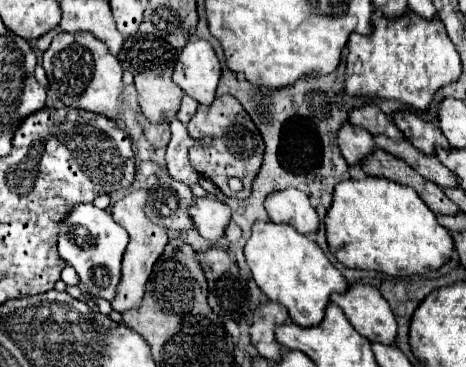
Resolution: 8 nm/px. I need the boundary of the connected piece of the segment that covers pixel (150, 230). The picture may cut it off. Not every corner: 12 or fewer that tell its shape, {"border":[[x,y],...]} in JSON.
{"border":[[146,190],[112,208],[130,234],[112,310],[140,306],[152,266],[168,244],[168,230],[142,210]]}

